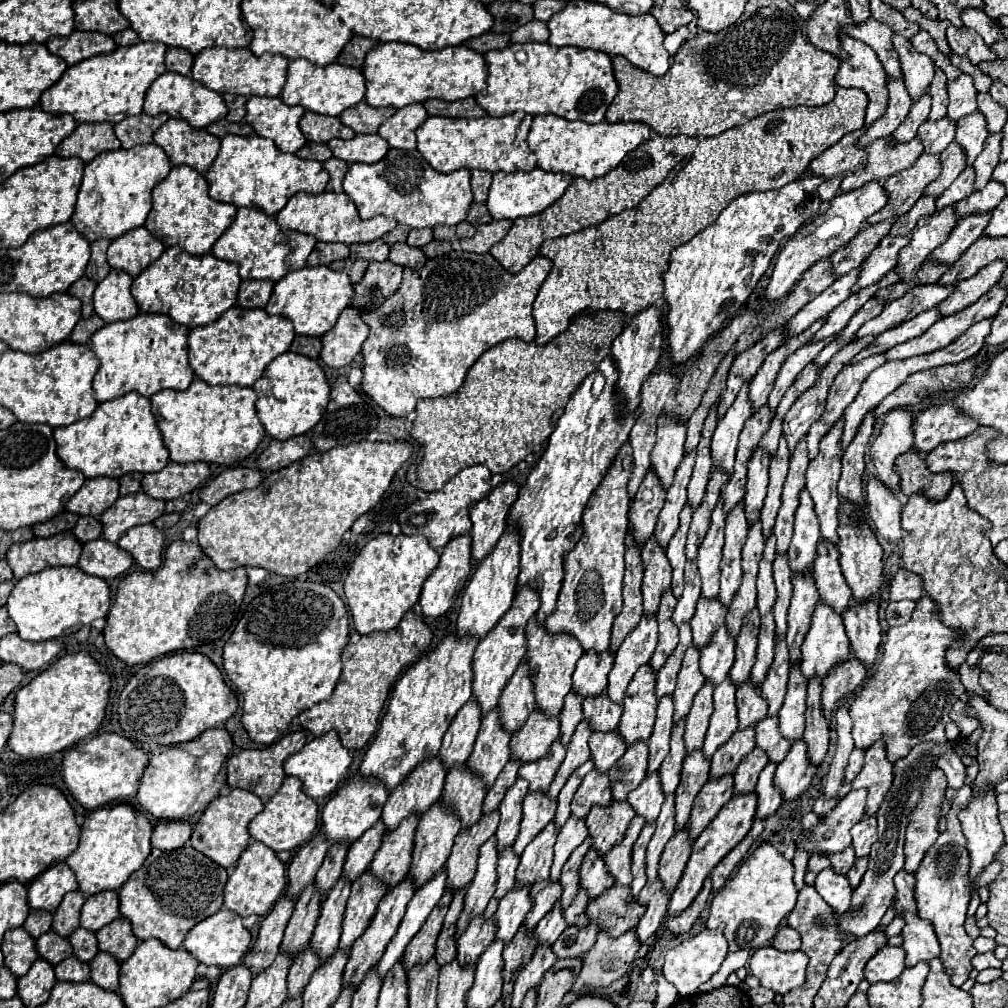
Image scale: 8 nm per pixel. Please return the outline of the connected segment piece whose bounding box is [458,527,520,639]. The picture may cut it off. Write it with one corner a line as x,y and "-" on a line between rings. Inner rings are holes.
506,527
494,549
480,561
476,567
472,579
468,581
464,595
462,595
462,607
458,615
458,635
478,635
480,639
486,637
486,633
498,623
498,619
510,609
516,583
518,583
518,567
520,567
520,535
516,527

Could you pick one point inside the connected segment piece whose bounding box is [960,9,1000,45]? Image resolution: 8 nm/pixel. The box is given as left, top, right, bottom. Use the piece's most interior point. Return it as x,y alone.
988,29

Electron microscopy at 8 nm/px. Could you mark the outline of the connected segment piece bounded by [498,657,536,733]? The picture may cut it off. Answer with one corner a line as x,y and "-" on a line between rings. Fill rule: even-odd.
522,657
520,665
516,667
514,675
510,677
500,695
498,709
504,727
510,733
514,733
526,721
526,715
530,715
528,711
532,711
534,705
536,699
534,699
534,683
530,679
530,665
528,659

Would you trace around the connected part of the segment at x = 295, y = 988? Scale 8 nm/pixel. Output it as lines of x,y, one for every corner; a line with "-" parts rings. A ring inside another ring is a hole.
304,947
298,957
294,959
290,973
288,973
288,995
300,995
306,987
306,983
310,981
310,975
316,971
316,967
320,965
318,955
312,951
312,947

